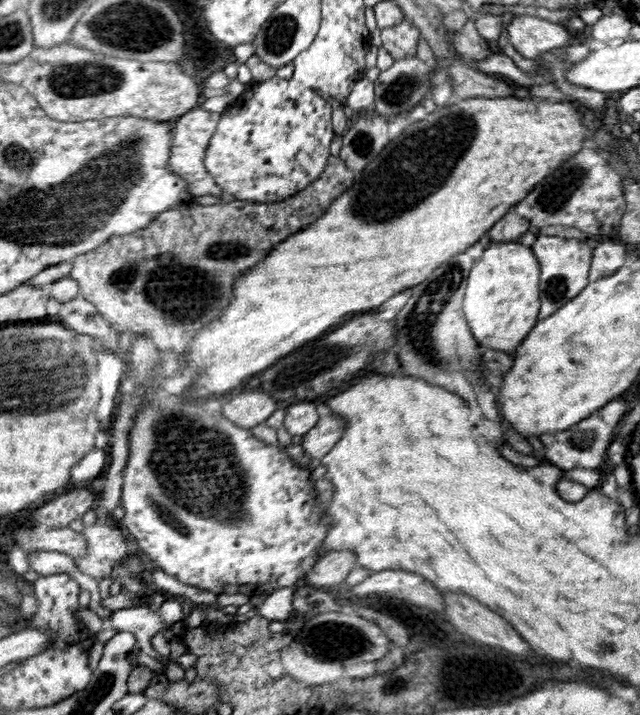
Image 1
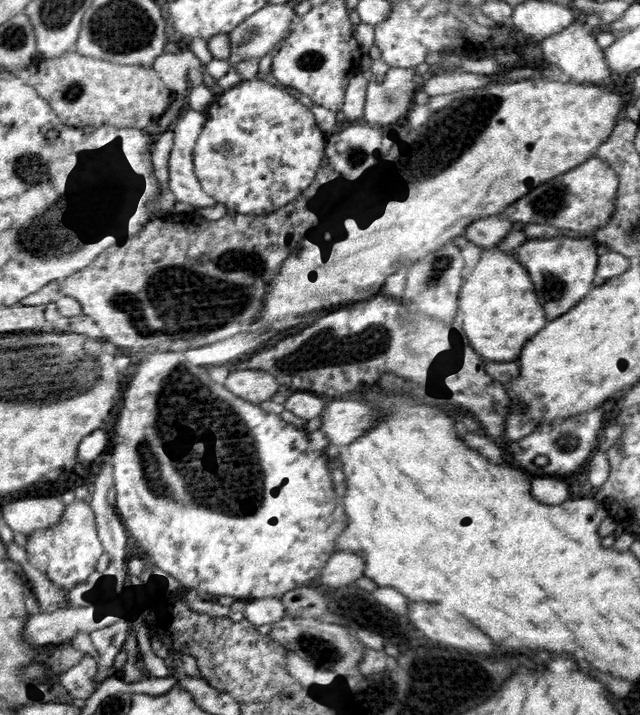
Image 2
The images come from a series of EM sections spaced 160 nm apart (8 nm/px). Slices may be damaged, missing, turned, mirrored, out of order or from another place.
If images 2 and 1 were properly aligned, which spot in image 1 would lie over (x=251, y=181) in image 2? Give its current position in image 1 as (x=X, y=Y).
(x=262, y=178)

